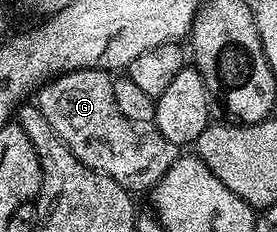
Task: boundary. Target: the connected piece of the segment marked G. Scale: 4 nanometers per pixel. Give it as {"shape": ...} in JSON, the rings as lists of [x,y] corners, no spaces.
{"shape":[[[87,67],[81,71],[68,71],[64,75],[57,75],[55,79],[49,79],[39,91],[35,92],[34,103],[39,107],[42,117],[58,133],[60,140],[67,145],[70,153],[78,157],[82,165],[118,181],[129,193],[136,191],[147,192],[155,188],[156,182],[160,180],[170,165],[180,158],[181,148],[174,146],[166,137],[149,133],[143,135],[141,128],[135,123],[131,123],[118,109],[118,101],[114,101],[114,85],[112,84],[113,76],[106,71],[98,71],[94,67]]]}

